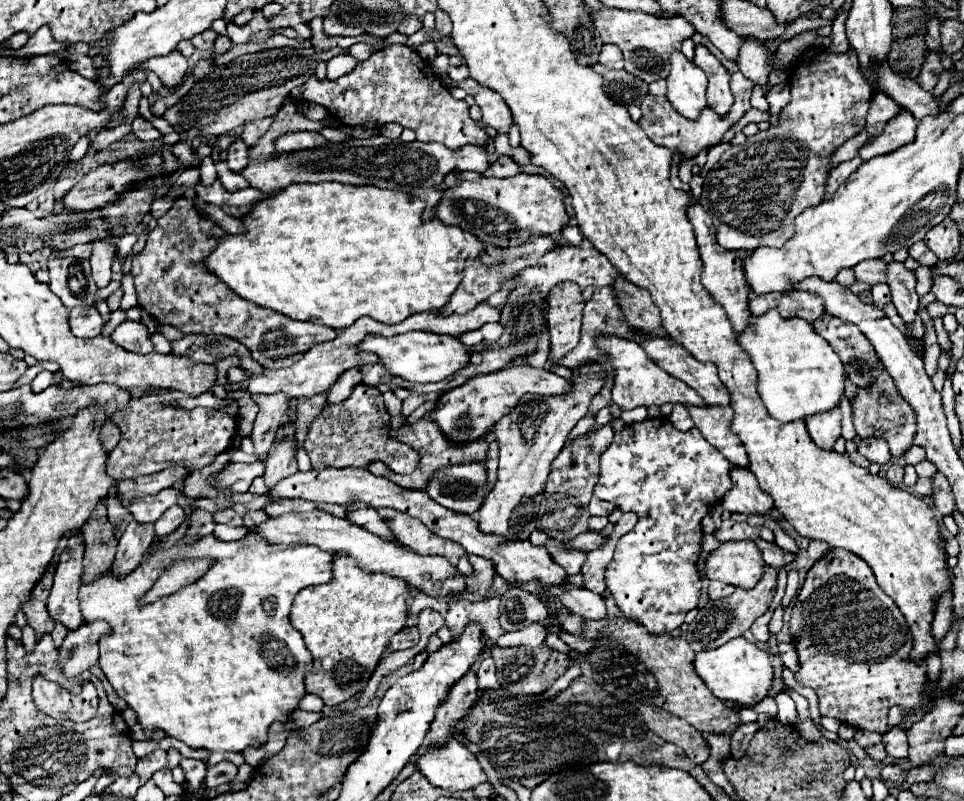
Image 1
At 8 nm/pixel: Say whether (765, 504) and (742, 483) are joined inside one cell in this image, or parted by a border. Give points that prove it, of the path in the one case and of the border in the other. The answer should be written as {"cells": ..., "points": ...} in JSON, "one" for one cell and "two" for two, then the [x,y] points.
{"cells":"one","points":[[765,502]]}

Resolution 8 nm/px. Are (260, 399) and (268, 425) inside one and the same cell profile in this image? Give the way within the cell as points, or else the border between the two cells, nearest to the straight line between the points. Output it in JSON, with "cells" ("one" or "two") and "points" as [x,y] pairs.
{"cells":"one","points":[[268,412]]}

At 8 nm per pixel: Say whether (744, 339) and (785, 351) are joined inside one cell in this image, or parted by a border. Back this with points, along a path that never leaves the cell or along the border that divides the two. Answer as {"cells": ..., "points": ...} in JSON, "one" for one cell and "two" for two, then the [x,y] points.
{"cells":"one","points":[[764,344]]}

